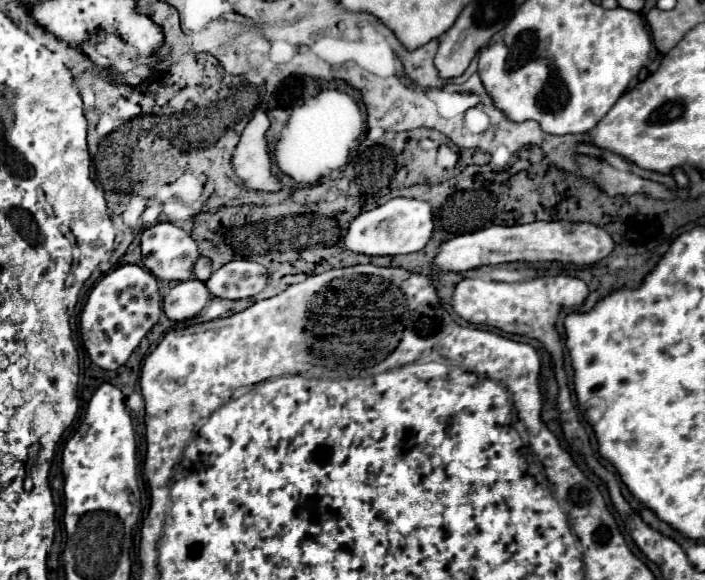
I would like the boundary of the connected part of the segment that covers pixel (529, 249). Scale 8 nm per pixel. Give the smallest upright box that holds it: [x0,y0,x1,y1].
[433,222,615,273]

